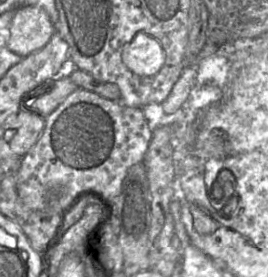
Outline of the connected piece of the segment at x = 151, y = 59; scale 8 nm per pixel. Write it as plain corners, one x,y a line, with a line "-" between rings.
138,33
124,48
122,58
132,72
142,77
150,77
161,70
166,54
156,38
146,33

